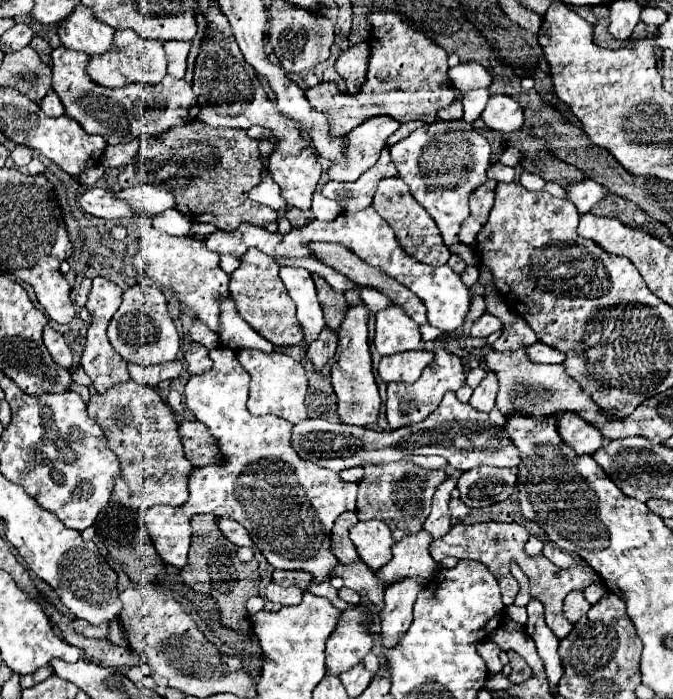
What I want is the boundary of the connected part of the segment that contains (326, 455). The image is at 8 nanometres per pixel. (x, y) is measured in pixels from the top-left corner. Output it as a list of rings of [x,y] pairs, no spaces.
[[[447,393],[441,405],[425,421],[395,431],[373,431],[345,423],[329,423],[325,419],[307,419],[293,425],[291,445],[299,457],[309,459],[319,467],[333,469],[335,473],[363,463],[389,463],[413,455],[441,455],[457,471],[467,471],[479,465],[517,469],[521,463],[519,449],[501,427],[491,425],[489,413],[479,413],[471,409],[471,405],[459,403],[455,393]]]

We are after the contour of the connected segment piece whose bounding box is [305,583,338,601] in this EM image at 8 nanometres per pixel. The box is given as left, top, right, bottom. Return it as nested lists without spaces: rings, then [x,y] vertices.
[[[321,583],[321,585],[307,585],[307,589],[305,591],[309,591],[309,593],[315,593],[317,596],[322,596],[330,601],[338,597],[338,590],[335,589],[329,583]]]

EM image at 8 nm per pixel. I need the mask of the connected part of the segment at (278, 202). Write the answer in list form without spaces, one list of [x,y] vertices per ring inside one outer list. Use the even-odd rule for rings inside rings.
[[[267,171],[267,177],[249,191],[249,197],[261,205],[275,209],[275,211],[287,211],[287,201],[283,201],[283,195],[279,193],[279,185],[275,185],[269,171]]]

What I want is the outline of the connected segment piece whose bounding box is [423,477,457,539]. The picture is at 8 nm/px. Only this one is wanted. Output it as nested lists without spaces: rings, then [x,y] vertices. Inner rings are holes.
[[[447,477],[435,491],[435,497],[433,497],[433,509],[431,509],[431,515],[427,517],[423,529],[427,533],[431,533],[433,539],[439,539],[443,535],[449,533],[451,529],[451,515],[449,515],[449,499],[451,499],[451,491],[455,489],[457,485],[457,479],[455,477]]]

